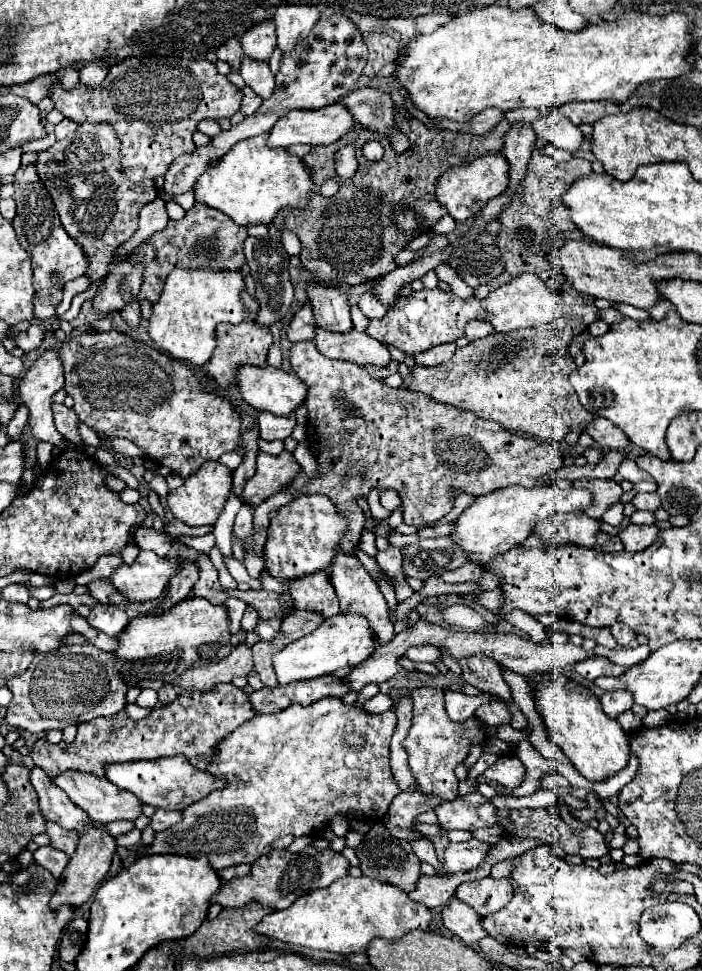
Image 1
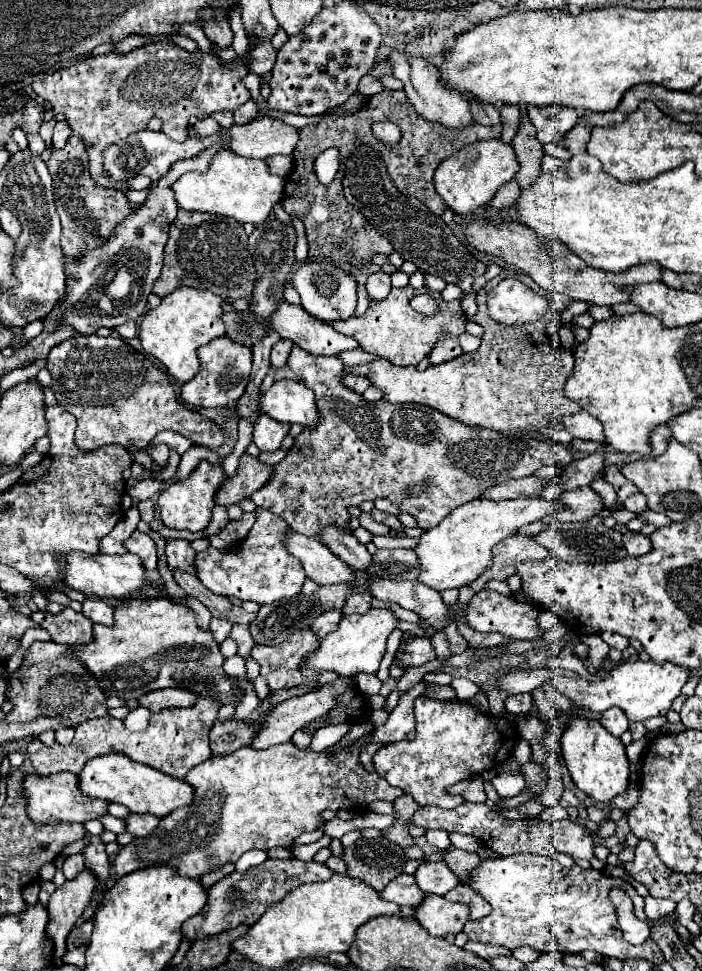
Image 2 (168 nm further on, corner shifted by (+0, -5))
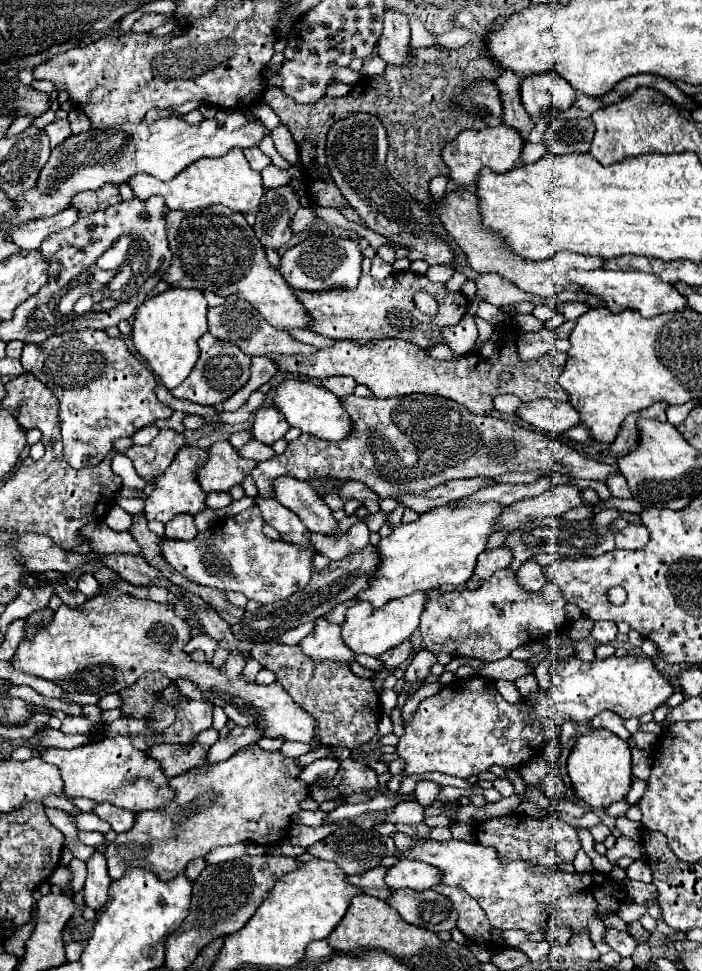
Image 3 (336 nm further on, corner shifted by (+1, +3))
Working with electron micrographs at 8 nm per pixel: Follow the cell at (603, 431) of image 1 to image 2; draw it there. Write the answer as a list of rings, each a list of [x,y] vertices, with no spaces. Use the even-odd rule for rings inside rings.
[[[587,411],[565,415],[565,417],[557,419],[557,423],[559,421],[571,433],[571,437],[577,437],[577,439],[595,439],[595,441],[603,441],[605,439],[601,423],[597,419],[593,419]]]

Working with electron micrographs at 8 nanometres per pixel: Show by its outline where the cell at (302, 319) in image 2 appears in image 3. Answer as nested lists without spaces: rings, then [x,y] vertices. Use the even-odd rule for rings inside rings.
[[[212,205],[200,211],[170,211],[166,221],[172,263],[162,281],[170,287],[204,289],[224,297],[236,293],[240,299],[252,303],[252,307],[258,309],[276,329],[310,329],[314,319],[306,313],[304,305],[298,301],[284,277],[270,267],[264,247],[260,247],[260,241],[242,213],[224,205]]]

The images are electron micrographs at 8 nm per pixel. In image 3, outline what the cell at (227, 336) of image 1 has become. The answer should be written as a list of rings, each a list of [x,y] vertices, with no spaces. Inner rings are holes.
[[[206,333],[198,339],[200,357],[192,373],[186,377],[182,385],[172,389],[172,395],[178,399],[188,399],[200,405],[222,405],[230,395],[234,395],[246,381],[248,381],[248,365],[250,355],[244,355],[236,345],[216,339],[214,335]]]

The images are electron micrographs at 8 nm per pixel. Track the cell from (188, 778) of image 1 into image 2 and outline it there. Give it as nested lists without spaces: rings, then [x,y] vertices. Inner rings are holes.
[[[107,753],[89,759],[79,773],[79,789],[87,797],[121,803],[131,813],[151,813],[155,817],[165,817],[173,809],[189,805],[193,801],[193,787],[183,779],[173,779],[119,753]]]

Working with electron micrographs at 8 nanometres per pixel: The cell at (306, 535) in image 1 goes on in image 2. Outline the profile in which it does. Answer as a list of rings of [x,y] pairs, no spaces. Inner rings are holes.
[[[255,509],[255,523],[235,551],[219,551],[207,547],[195,555],[195,571],[199,581],[213,593],[223,597],[237,597],[241,601],[255,601],[259,605],[275,603],[279,599],[301,593],[305,571],[301,563],[285,551],[281,537],[287,531],[287,523],[265,509]]]

